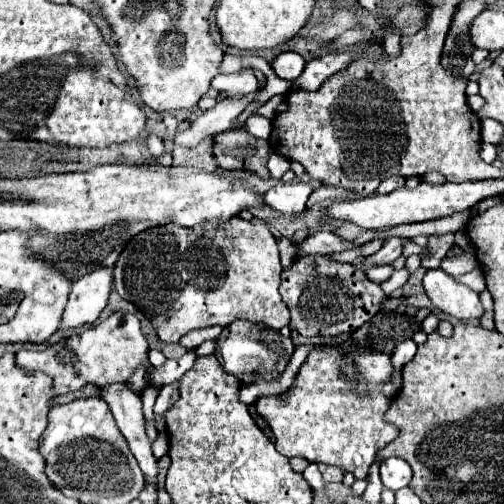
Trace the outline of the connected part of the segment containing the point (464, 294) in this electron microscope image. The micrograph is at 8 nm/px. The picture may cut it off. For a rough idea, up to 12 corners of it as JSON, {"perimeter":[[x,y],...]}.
{"perimeter":[[441,268],[423,288],[437,310],[473,320],[485,312],[479,294]]}

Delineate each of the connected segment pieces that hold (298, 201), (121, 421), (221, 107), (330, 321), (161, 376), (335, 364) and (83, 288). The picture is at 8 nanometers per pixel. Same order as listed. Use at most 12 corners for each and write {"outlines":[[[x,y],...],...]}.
{"outlines":[[[293,180],[265,192],[281,214],[301,214],[315,182]],[[125,384],[101,388],[145,480],[157,488],[139,394]],[[219,100],[171,138],[171,144],[195,148],[205,136],[235,126],[235,118],[255,100]],[[329,254],[283,268],[289,328],[351,334],[389,298]],[[195,350],[151,370],[159,386],[179,380],[195,364]],[[311,350],[261,396],[283,456],[365,478],[397,436],[389,354]],[[111,266],[71,288],[61,328],[95,322],[113,288]]]}

